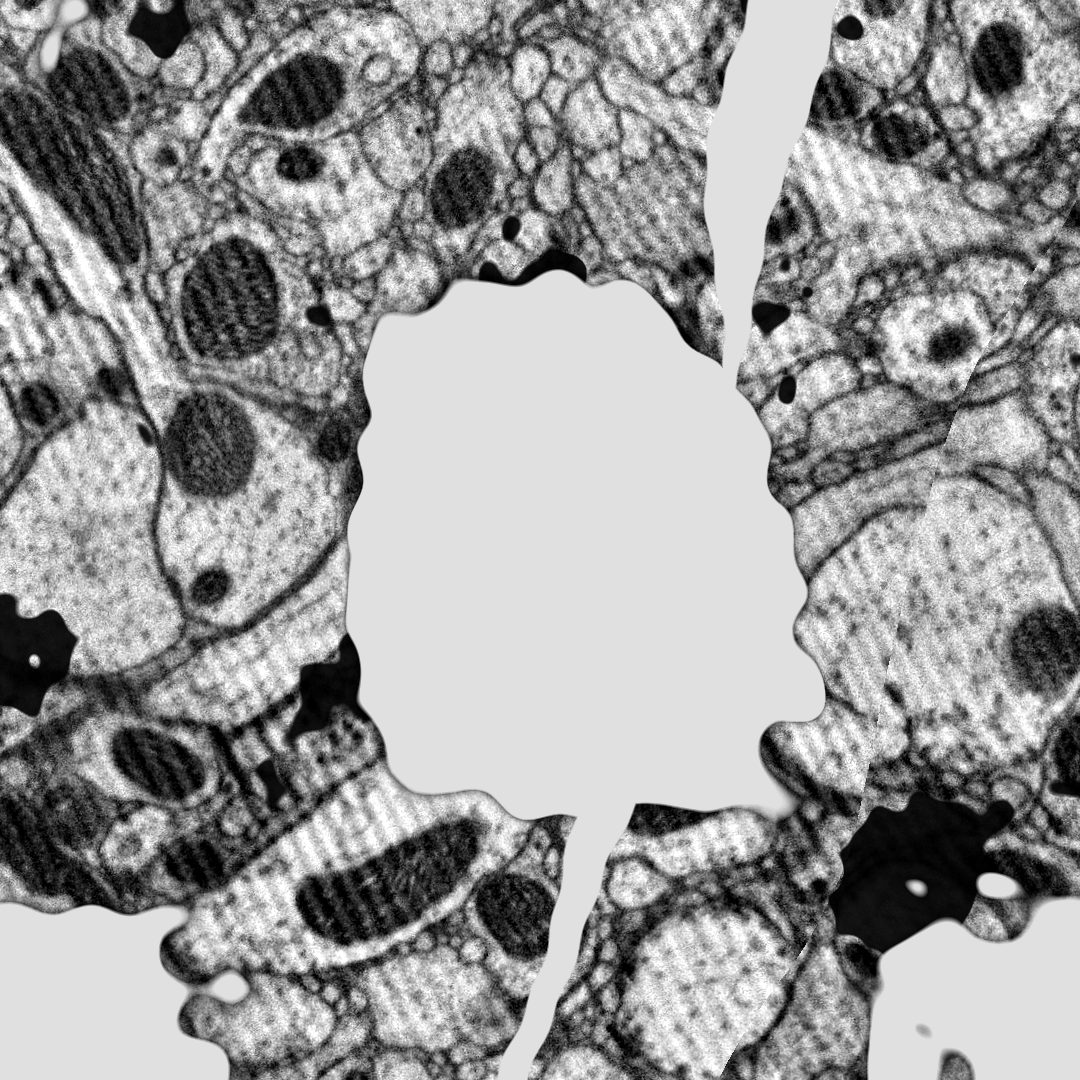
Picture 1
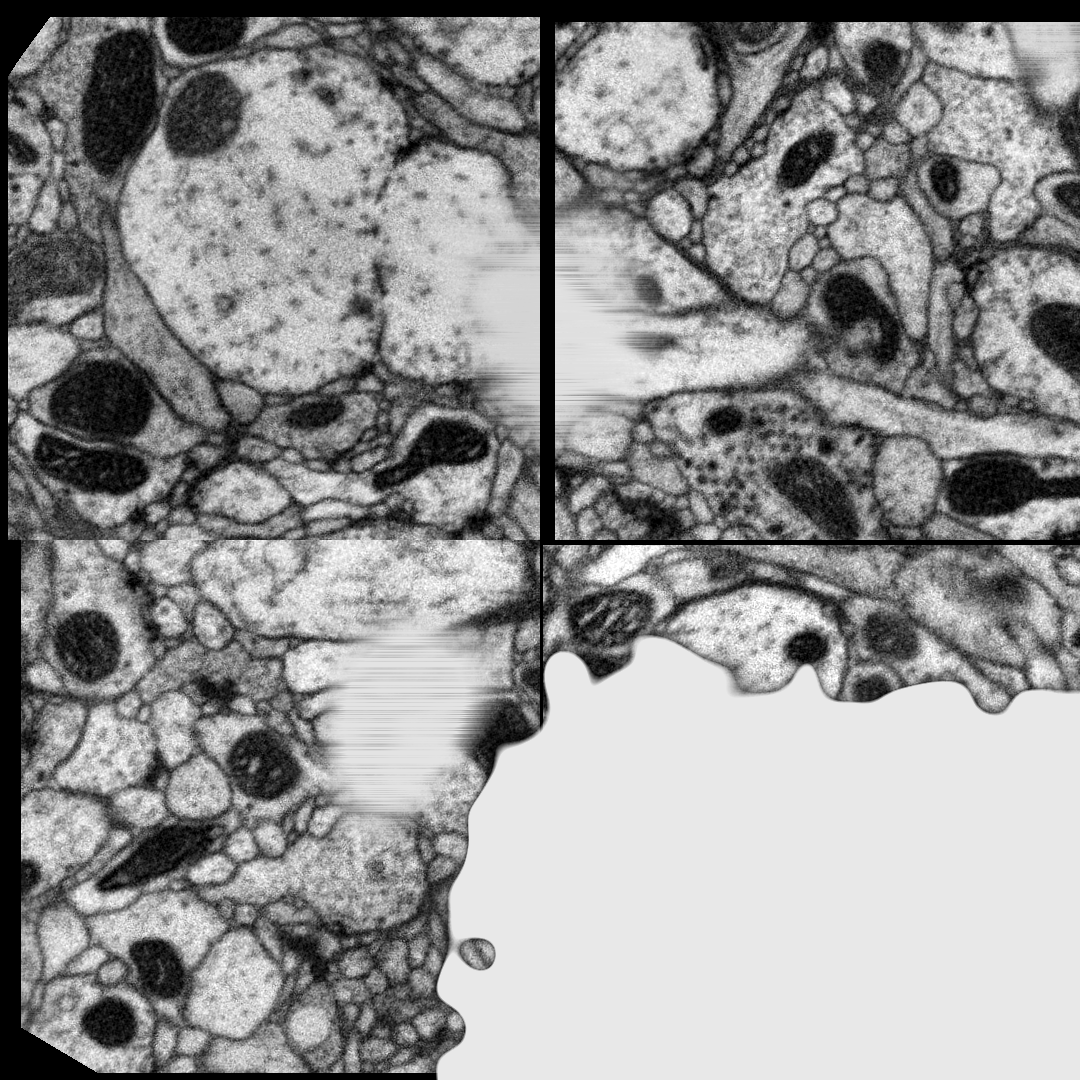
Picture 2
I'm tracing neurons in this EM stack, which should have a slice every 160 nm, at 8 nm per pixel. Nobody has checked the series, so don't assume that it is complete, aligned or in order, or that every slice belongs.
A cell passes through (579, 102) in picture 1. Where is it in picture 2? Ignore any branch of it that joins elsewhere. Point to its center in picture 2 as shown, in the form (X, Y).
(198, 789)

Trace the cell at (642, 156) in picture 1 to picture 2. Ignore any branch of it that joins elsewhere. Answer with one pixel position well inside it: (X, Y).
(174, 715)

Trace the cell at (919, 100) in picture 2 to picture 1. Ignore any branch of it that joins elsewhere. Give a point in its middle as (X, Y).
(402, 1077)

